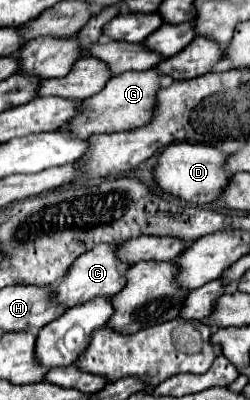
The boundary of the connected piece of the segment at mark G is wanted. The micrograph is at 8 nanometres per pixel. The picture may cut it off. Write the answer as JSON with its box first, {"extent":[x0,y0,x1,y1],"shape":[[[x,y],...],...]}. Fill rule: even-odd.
{"extent":[63,70,161,138],"shape":[[[155,70],[123,72],[119,76],[113,76],[101,92],[83,100],[79,114],[73,116],[73,120],[65,124],[63,128],[67,128],[77,138],[87,138],[97,132],[119,132],[119,130],[143,126],[153,116],[155,94],[159,88],[161,88],[161,74]]]}

